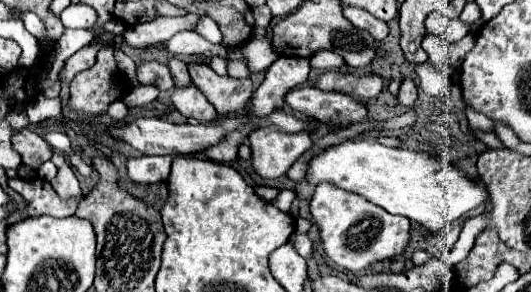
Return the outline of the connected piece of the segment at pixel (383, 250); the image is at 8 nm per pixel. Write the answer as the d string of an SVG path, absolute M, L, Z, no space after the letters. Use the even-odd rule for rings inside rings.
M322 183L316 187L314 197L310 201L310 213L312 213L312 221L320 231L326 257L334 265L344 267L352 273L358 273L376 261L402 255L412 239L410 221L406 217L390 215L382 207L368 203L364 197L342 191L330 183Z

